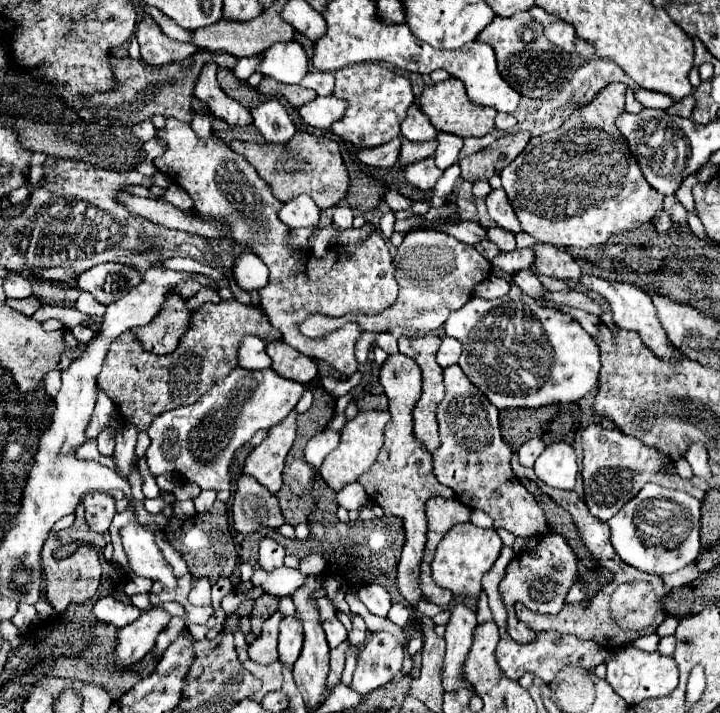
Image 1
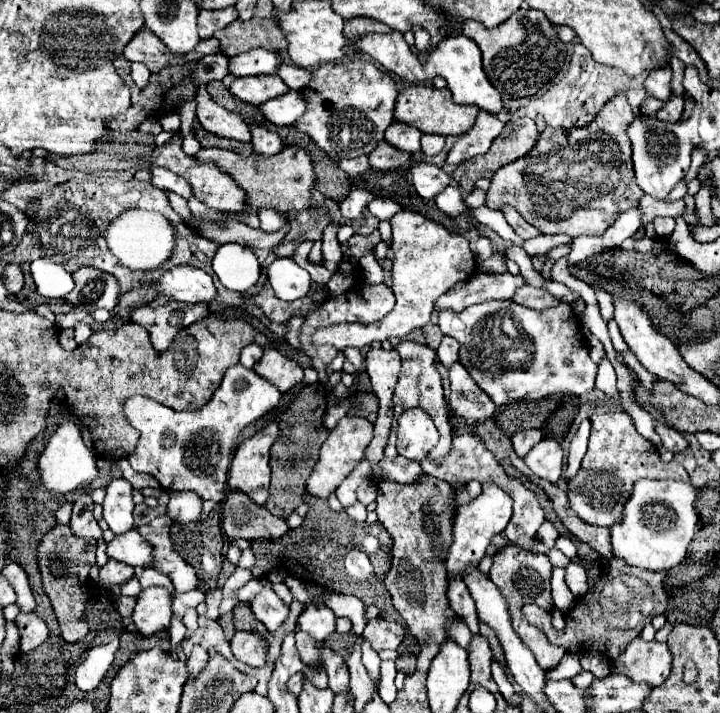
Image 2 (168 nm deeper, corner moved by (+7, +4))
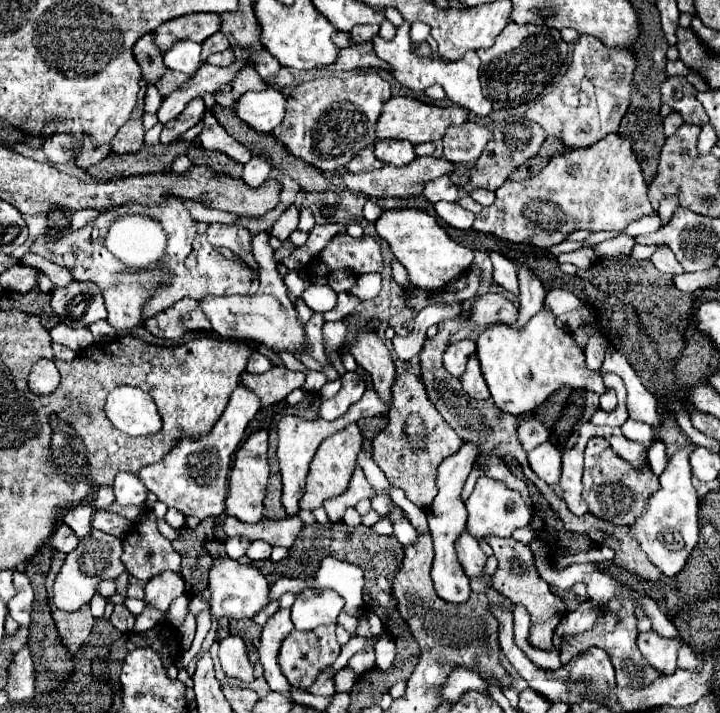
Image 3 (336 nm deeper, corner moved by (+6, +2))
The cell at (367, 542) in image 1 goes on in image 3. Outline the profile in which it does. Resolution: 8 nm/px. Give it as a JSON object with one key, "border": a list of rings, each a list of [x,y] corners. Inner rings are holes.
{"border":[[[343,521],[313,523],[299,531],[299,537],[293,543],[293,547],[289,549],[285,559],[281,559],[279,563],[273,563],[271,559],[263,559],[263,561],[253,561],[251,565],[257,567],[257,571],[261,571],[265,575],[265,579],[269,579],[269,583],[273,585],[279,577],[291,577],[291,579],[315,577],[317,567],[323,557],[335,557],[341,561],[349,561],[363,569],[363,573],[365,573],[365,587],[363,587],[365,607],[369,611],[375,611],[379,615],[379,619],[383,619],[385,629],[389,629],[389,633],[393,635],[395,641],[397,639],[403,641],[403,643],[397,643],[395,665],[401,667],[403,661],[407,661],[411,657],[419,657],[419,645],[407,643],[407,641],[411,641],[411,635],[409,635],[405,621],[401,619],[401,615],[397,611],[397,601],[393,599],[393,593],[391,593],[391,583],[395,577],[395,571],[401,567],[401,561],[403,561],[403,545],[395,539],[395,535],[379,535],[371,527],[363,527],[363,525],[347,527]]]}

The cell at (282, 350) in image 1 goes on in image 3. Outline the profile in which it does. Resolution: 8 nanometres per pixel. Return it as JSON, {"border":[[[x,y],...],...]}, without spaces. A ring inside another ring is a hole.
{"border":[[[273,367],[267,373],[241,373],[241,383],[259,395],[261,405],[273,405],[283,401],[293,389],[305,383],[305,375],[299,371],[289,371],[287,367]]]}

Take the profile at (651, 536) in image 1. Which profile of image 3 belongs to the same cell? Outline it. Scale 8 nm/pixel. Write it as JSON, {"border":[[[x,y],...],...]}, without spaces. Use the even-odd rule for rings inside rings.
{"border":[[[689,443],[685,449],[677,451],[671,457],[667,469],[659,477],[659,481],[661,481],[659,491],[655,491],[647,499],[645,511],[639,515],[639,519],[635,523],[629,525],[629,537],[633,541],[637,541],[639,549],[643,553],[647,553],[649,561],[657,569],[661,569],[663,575],[667,575],[667,577],[677,575],[685,567],[685,563],[687,563],[693,547],[697,545],[697,537],[699,537],[699,517],[697,517],[699,497],[697,497],[697,491],[695,491],[695,487],[691,483],[691,465],[689,465],[689,455],[691,455],[693,449],[695,449],[695,445]],[[667,531],[677,531],[681,535],[681,541],[683,541],[681,549],[667,549],[665,547],[663,535]]]}

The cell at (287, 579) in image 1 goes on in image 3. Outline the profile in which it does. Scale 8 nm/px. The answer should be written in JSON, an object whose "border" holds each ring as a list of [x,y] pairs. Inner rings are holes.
{"border":[[[253,541],[251,547],[247,549],[247,557],[253,561],[268,559],[270,557],[272,546],[264,541]]]}

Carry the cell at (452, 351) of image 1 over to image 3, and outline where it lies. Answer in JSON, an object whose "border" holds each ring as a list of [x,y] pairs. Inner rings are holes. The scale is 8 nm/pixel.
{"border":[[[461,339],[457,343],[451,343],[443,355],[443,365],[445,369],[453,375],[459,377],[465,371],[465,365],[469,357],[475,353],[475,341],[471,339]]]}

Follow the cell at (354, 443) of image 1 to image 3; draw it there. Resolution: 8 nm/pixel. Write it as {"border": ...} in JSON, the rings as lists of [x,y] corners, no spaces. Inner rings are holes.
{"border":[[[349,425],[343,431],[331,435],[329,439],[325,439],[325,443],[321,443],[319,451],[315,453],[315,457],[311,461],[311,469],[309,469],[307,485],[305,485],[305,495],[299,501],[301,509],[321,507],[325,499],[337,497],[337,495],[341,495],[347,489],[349,479],[353,475],[353,469],[357,465],[357,455],[361,451],[363,441],[365,441],[365,437],[363,437],[361,429],[357,425]]]}

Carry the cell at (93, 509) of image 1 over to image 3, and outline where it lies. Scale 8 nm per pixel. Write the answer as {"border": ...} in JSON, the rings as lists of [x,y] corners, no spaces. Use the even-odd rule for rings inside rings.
{"border":[[[59,525],[59,529],[57,529],[57,531],[53,533],[53,537],[51,537],[53,549],[65,551],[65,553],[77,549],[77,543],[79,543],[79,541],[81,541],[81,539],[79,539],[67,525]]]}

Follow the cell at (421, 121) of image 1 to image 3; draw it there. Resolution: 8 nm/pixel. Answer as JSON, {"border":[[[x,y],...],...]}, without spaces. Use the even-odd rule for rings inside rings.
{"border":[[[381,139],[375,145],[377,159],[391,163],[391,165],[407,165],[415,157],[415,147],[411,143],[399,141],[399,139]]]}

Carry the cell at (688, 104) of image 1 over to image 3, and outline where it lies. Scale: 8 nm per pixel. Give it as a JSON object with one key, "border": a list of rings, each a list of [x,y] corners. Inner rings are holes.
{"border":[[[673,111],[673,113],[669,113],[669,115],[663,119],[663,133],[669,137],[669,135],[673,135],[681,125],[683,125],[681,115],[677,115],[677,113]]]}

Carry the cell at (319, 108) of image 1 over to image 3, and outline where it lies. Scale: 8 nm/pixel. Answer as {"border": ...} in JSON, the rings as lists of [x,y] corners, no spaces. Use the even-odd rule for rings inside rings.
{"border":[[[267,89],[259,93],[245,93],[233,111],[255,131],[271,133],[277,125],[281,125],[281,119],[285,119],[285,103],[287,99],[283,93]]]}

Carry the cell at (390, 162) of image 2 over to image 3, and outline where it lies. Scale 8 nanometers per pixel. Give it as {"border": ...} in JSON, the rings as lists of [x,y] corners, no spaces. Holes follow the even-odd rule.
{"border":[[[373,145],[367,147],[365,151],[357,153],[357,157],[353,161],[349,161],[345,167],[353,173],[359,173],[359,171],[373,171],[373,169],[381,169],[385,163],[381,163],[375,155],[373,155]]]}

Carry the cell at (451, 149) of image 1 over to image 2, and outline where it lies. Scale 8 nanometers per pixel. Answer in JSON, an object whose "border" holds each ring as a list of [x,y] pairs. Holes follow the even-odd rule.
{"border":[[[422,135],[422,153],[424,155],[438,155],[444,147],[444,137],[440,135]]]}

